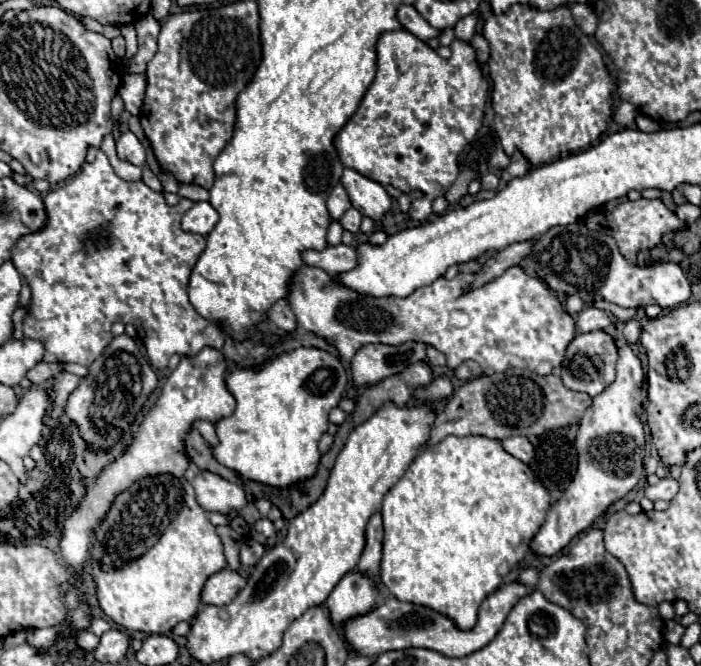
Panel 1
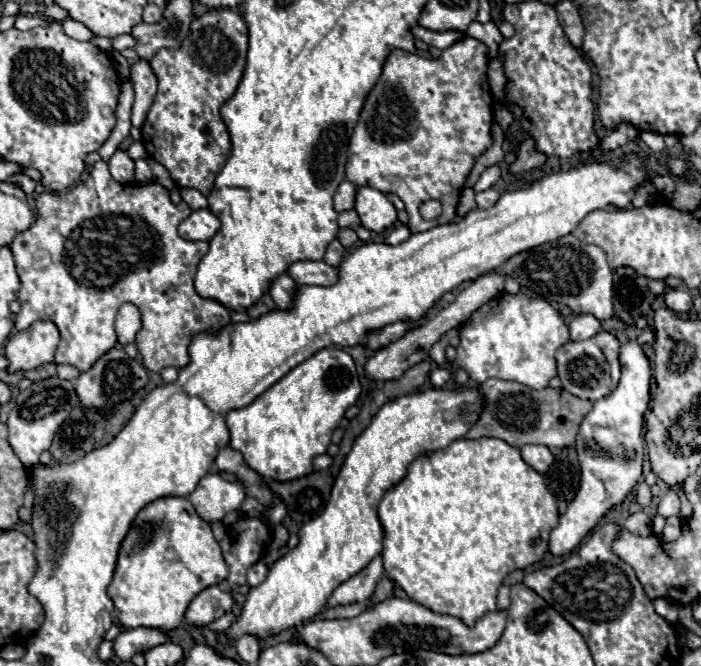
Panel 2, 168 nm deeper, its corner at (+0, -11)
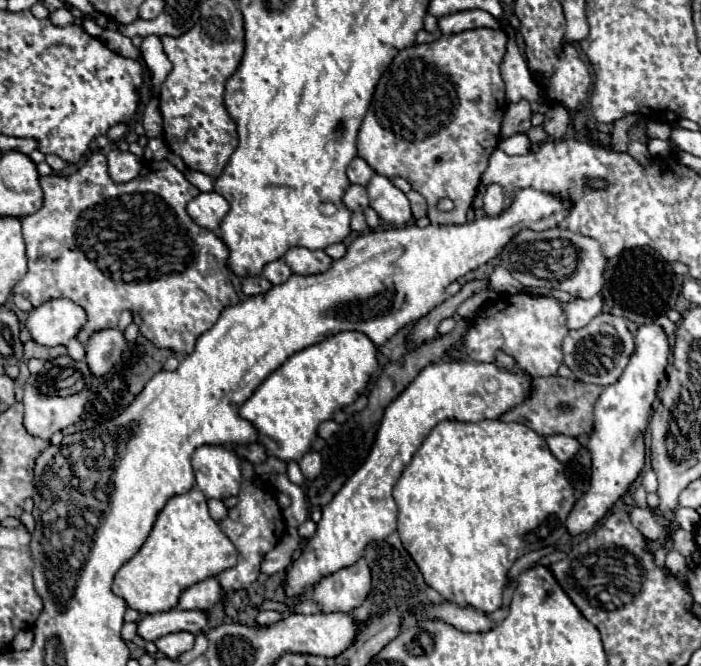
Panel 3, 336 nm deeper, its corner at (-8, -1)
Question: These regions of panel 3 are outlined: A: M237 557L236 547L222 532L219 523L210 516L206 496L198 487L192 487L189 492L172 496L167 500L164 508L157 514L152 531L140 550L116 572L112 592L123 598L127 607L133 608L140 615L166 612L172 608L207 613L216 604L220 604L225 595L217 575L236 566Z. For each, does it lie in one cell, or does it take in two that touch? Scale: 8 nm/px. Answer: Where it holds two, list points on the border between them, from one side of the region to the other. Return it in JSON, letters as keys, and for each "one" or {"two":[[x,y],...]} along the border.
{"A":{"two":[[216,577],[211,576],[190,585],[179,596],[176,607]]}}

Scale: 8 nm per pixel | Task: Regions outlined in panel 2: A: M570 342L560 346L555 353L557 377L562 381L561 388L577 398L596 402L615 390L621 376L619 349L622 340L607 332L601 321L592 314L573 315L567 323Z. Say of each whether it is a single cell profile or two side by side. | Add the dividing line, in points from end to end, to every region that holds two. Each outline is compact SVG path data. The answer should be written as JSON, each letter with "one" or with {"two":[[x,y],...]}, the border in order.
{"A":{"two":[[604,328],[586,339],[571,341]]}}

